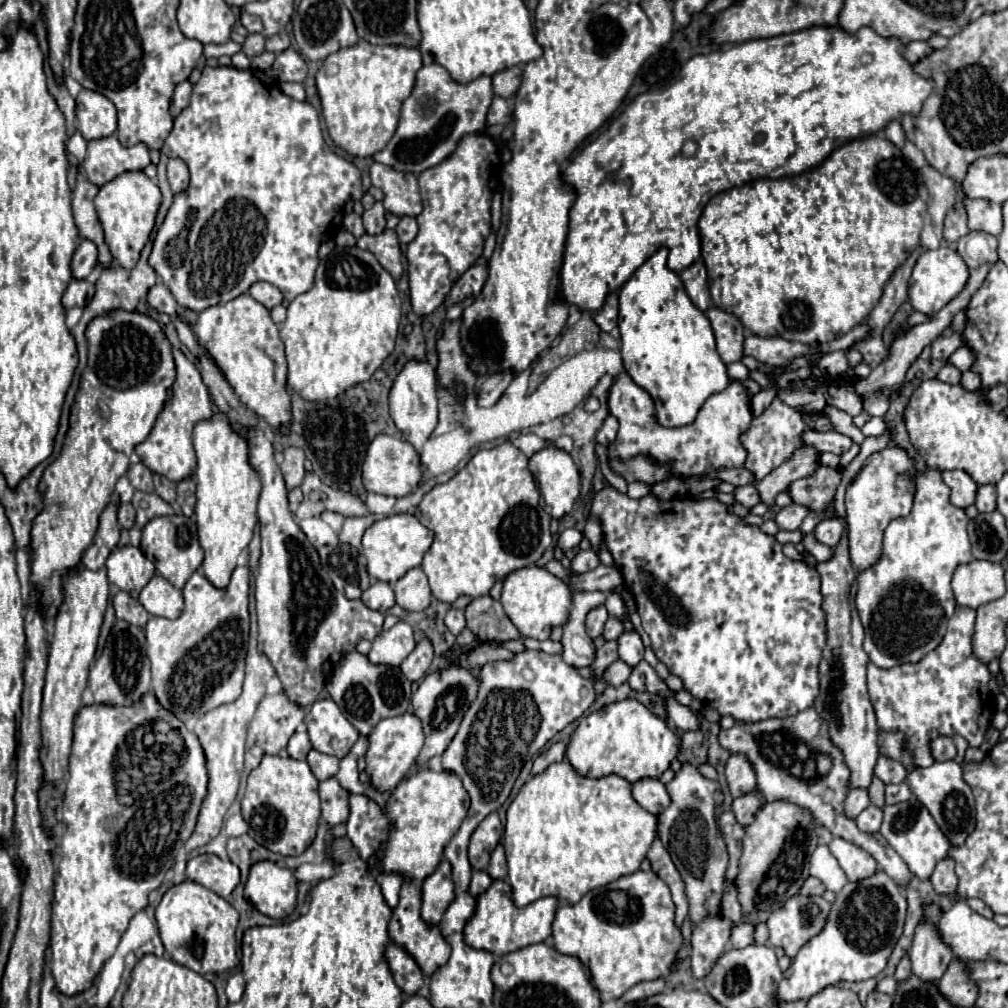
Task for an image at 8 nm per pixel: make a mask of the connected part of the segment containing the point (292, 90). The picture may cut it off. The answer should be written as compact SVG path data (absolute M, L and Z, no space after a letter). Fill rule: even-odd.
M280 83L280 91L292 99L304 101L304 85L302 83Z

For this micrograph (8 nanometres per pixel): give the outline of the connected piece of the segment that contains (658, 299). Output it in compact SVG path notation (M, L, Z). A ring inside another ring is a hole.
M660 247L620 291L620 353L624 369L654 399L654 417L664 427L690 425L704 401L724 391L732 377L716 351L706 313L686 295L682 279L666 267L668 249Z

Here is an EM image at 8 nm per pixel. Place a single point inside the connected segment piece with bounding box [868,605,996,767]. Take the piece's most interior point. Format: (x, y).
(944, 693)

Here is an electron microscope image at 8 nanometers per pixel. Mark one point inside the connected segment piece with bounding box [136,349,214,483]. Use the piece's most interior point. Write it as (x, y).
(168, 451)

